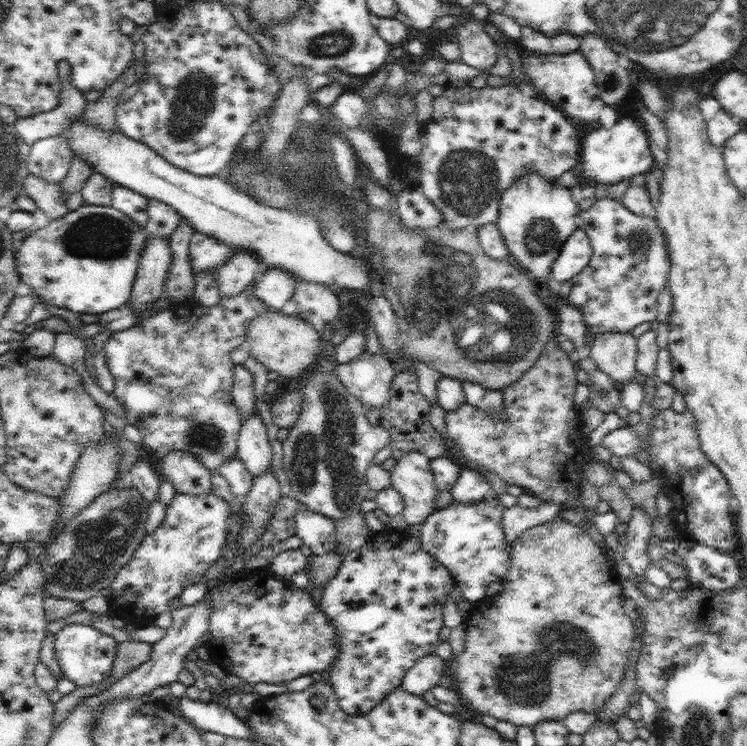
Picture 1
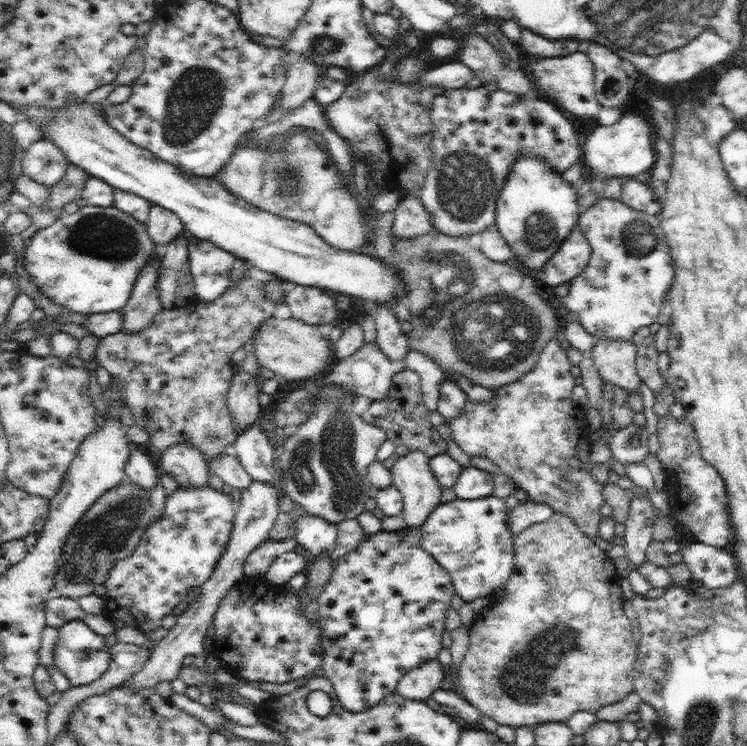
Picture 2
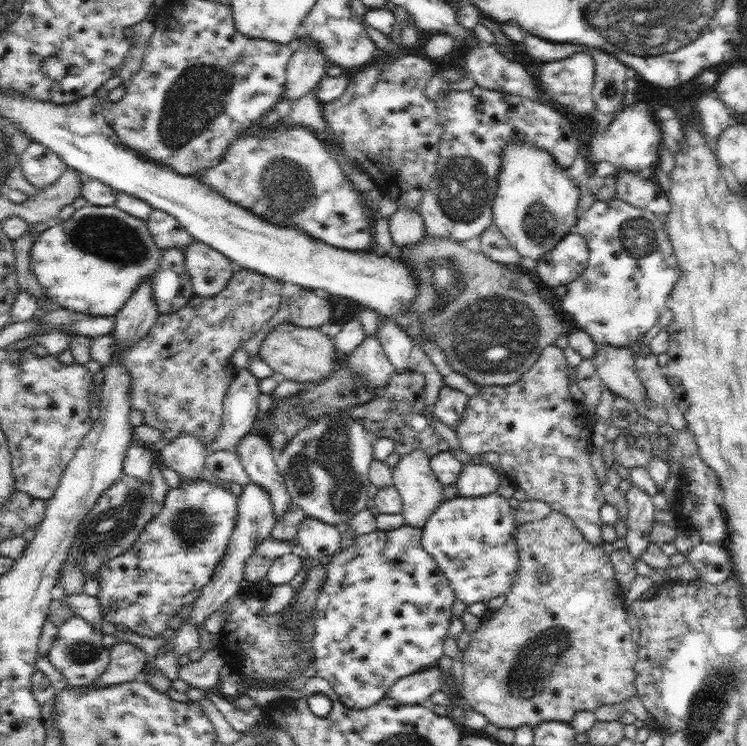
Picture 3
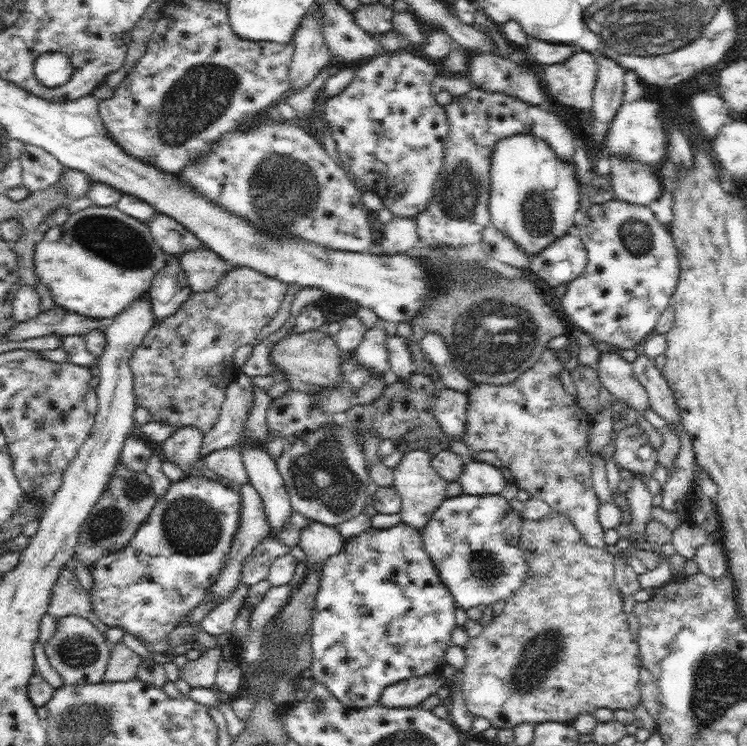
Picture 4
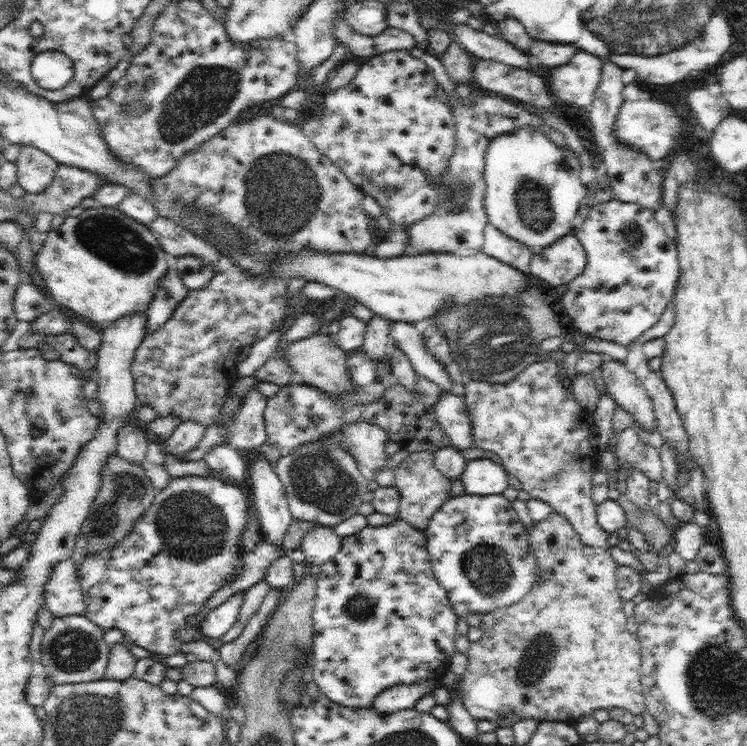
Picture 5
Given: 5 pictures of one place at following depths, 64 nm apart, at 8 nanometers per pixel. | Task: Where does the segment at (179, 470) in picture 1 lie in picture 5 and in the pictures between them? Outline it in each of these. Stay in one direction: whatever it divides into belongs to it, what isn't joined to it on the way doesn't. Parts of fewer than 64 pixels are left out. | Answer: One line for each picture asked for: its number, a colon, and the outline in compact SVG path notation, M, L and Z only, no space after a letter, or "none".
2: M175 444L159 456L159 466L165 474L171 476L175 488L195 490L207 486L209 460L207 454L195 448L193 444Z
3: M181 432L175 440L167 442L161 448L159 456L161 456L161 462L181 478L179 482L191 482L201 478L207 450L197 436Z
4: M185 426L175 430L161 444L161 452L167 462L175 462L175 466L179 466L183 472L189 474L195 468L195 462L201 460L199 454L201 442L203 442L203 434L193 426Z
5: M187 420L187 422L181 422L173 434L163 442L163 450L173 456L175 460L185 460L185 454L189 450L195 450L197 442L203 438L205 434L205 428L193 420Z

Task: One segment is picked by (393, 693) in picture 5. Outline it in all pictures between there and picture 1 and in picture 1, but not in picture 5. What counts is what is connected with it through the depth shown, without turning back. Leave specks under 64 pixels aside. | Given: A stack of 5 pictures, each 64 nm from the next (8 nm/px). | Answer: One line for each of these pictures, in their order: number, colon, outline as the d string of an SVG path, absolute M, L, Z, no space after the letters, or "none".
1: M423 656L421 660L417 660L417 664L413 668L409 668L409 672L405 674L405 678L401 680L401 690L421 698L425 692L431 692L431 688L435 688L439 684L441 674L445 672L447 662L443 662L439 656Z
2: M437 660L423 662L399 680L399 684L395 688L395 694L405 698L405 700L425 702L427 698L431 698L431 694L435 690L439 690L441 680L447 678L445 672L447 670Z
3: M439 666L423 670L419 674L403 676L393 684L393 688L387 690L387 698L397 704L429 704L429 696L441 690L441 684L445 682Z
4: M413 676L409 680L397 682L381 692L379 706L383 708L415 708L421 706L421 702L433 694L437 694L439 688L443 688L447 682L439 676Z

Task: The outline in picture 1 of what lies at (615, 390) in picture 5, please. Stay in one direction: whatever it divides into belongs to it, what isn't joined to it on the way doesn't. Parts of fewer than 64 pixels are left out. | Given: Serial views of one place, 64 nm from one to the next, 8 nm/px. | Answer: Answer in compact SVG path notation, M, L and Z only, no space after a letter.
M629 332L597 334L587 356L593 358L597 370L605 372L613 382L631 382L637 372L637 340Z

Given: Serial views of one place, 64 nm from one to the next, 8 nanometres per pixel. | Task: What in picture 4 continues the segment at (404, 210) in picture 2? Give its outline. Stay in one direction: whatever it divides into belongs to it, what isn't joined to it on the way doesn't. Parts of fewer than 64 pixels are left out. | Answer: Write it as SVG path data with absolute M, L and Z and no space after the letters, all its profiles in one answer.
M391 218L385 226L383 226L383 238L381 238L381 254L387 256L395 256L395 254L403 254L405 250L413 248L415 242L419 242L417 238L417 228L415 228L415 218L407 220L407 218Z

